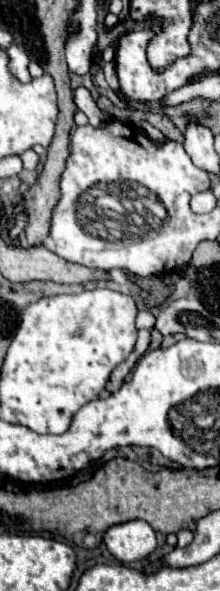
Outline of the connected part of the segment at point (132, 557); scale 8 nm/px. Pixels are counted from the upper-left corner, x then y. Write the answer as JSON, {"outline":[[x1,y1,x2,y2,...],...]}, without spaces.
{"outline":[[133,519,109,527,103,541,111,551,111,555,121,563,141,561,157,549,153,527,141,519]]}

